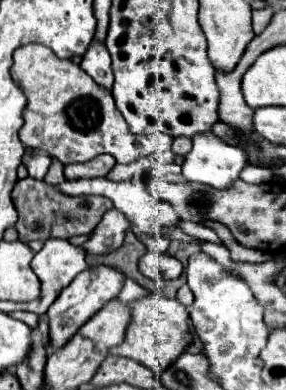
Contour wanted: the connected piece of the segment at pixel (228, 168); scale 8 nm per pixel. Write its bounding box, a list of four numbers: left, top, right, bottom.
[182,132,246,188]

